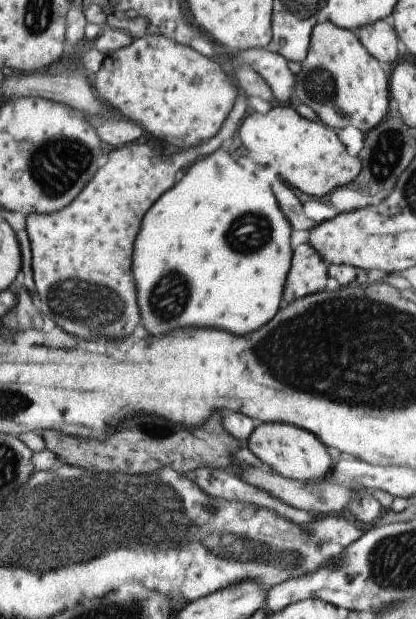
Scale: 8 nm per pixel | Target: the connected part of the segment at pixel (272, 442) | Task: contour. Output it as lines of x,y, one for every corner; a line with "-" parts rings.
260,423
258,427
254,427
254,431
243,445
247,446
266,467
288,479
302,482
324,480
332,469
325,445
312,433
300,427
292,427
284,423

